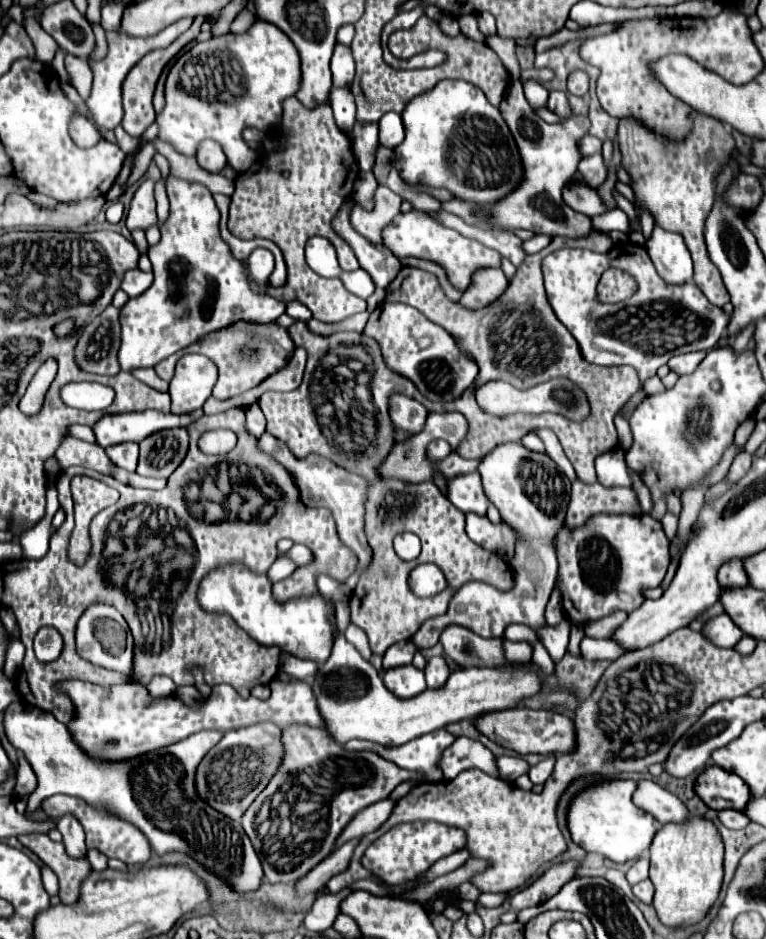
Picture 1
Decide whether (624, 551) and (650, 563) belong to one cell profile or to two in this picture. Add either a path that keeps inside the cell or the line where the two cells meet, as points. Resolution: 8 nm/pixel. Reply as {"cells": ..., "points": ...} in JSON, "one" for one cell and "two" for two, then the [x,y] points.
{"cells":"one","points":[[645,565]]}

